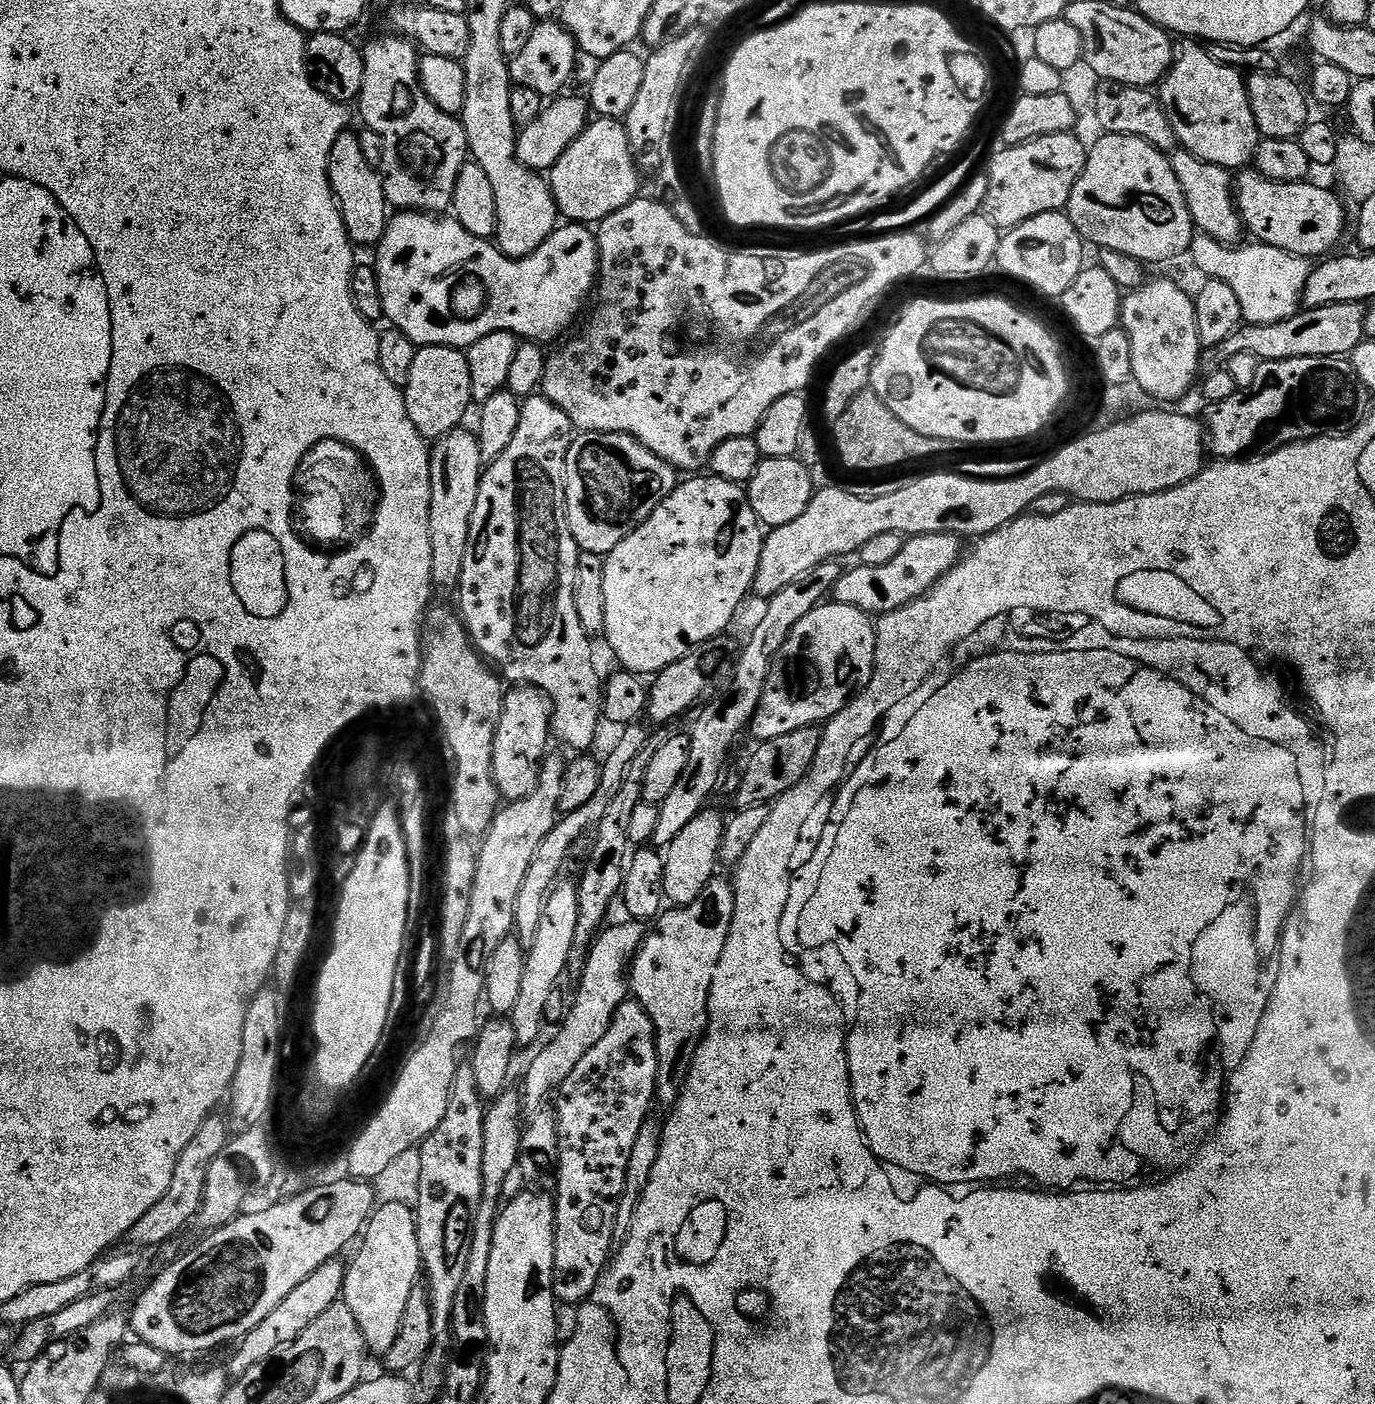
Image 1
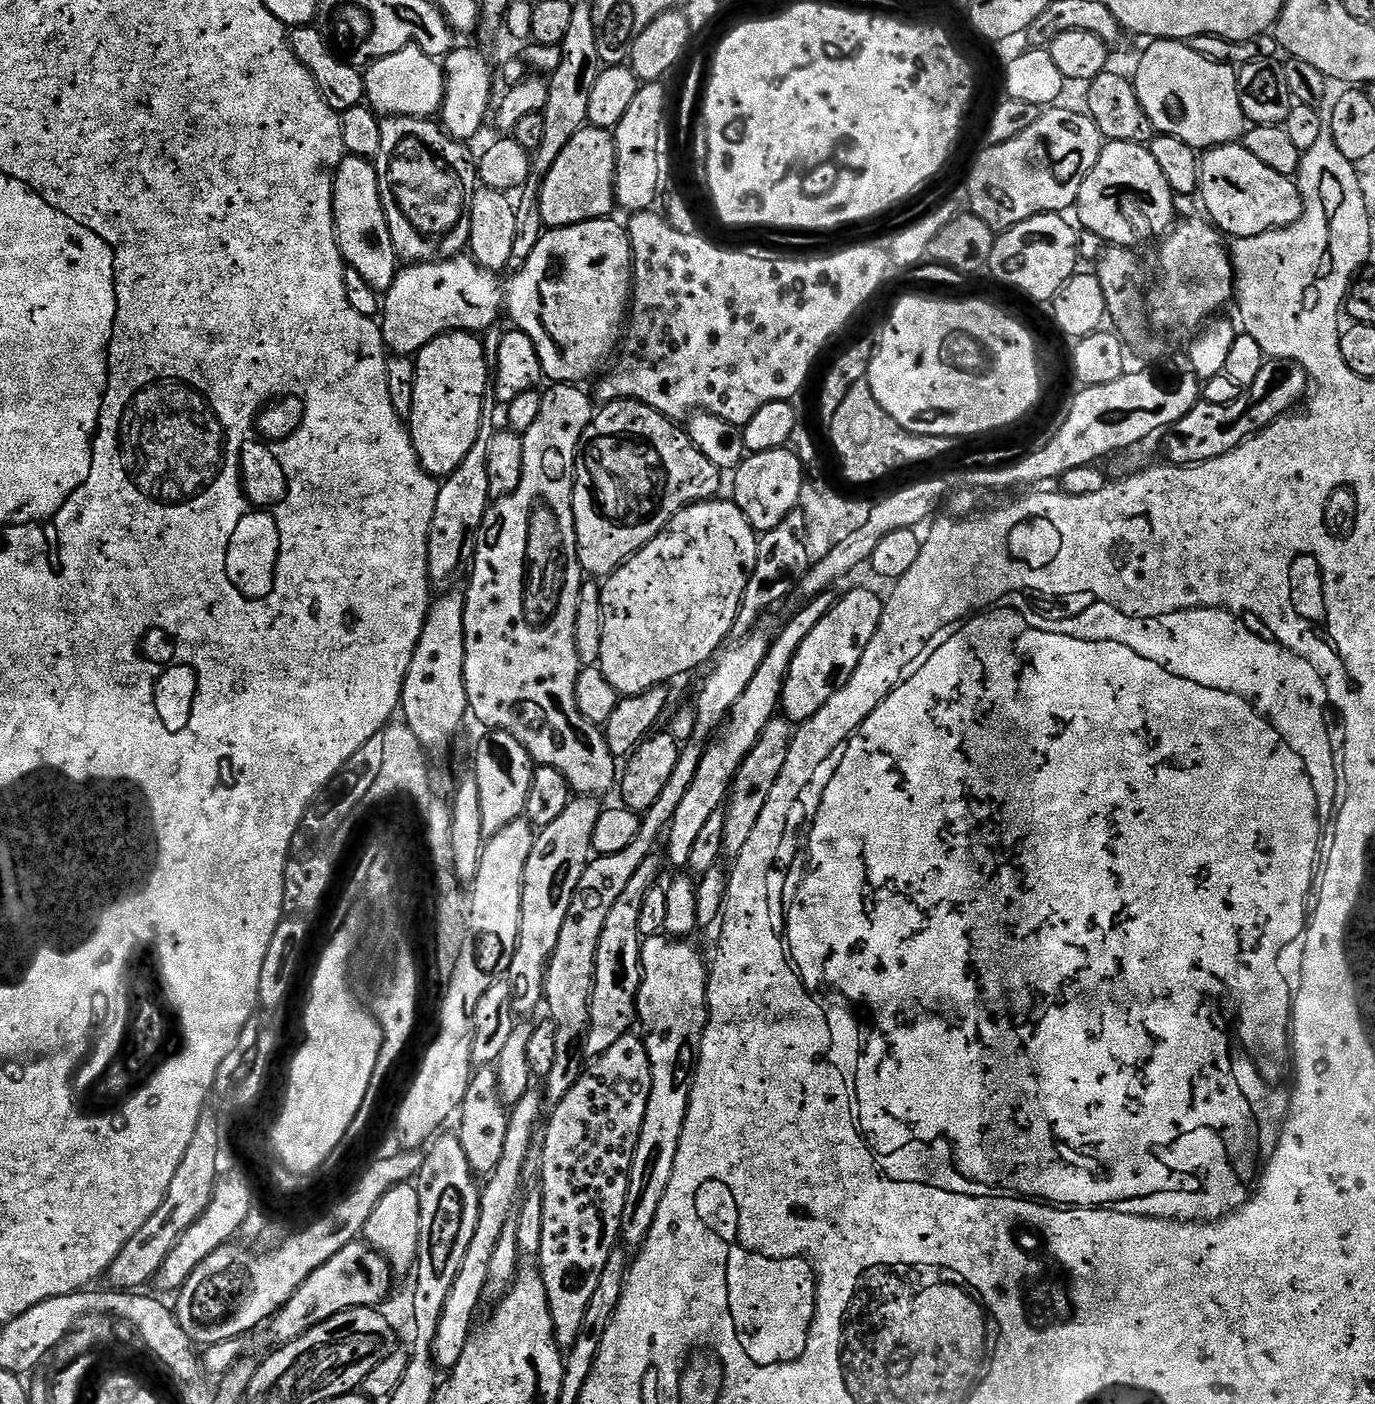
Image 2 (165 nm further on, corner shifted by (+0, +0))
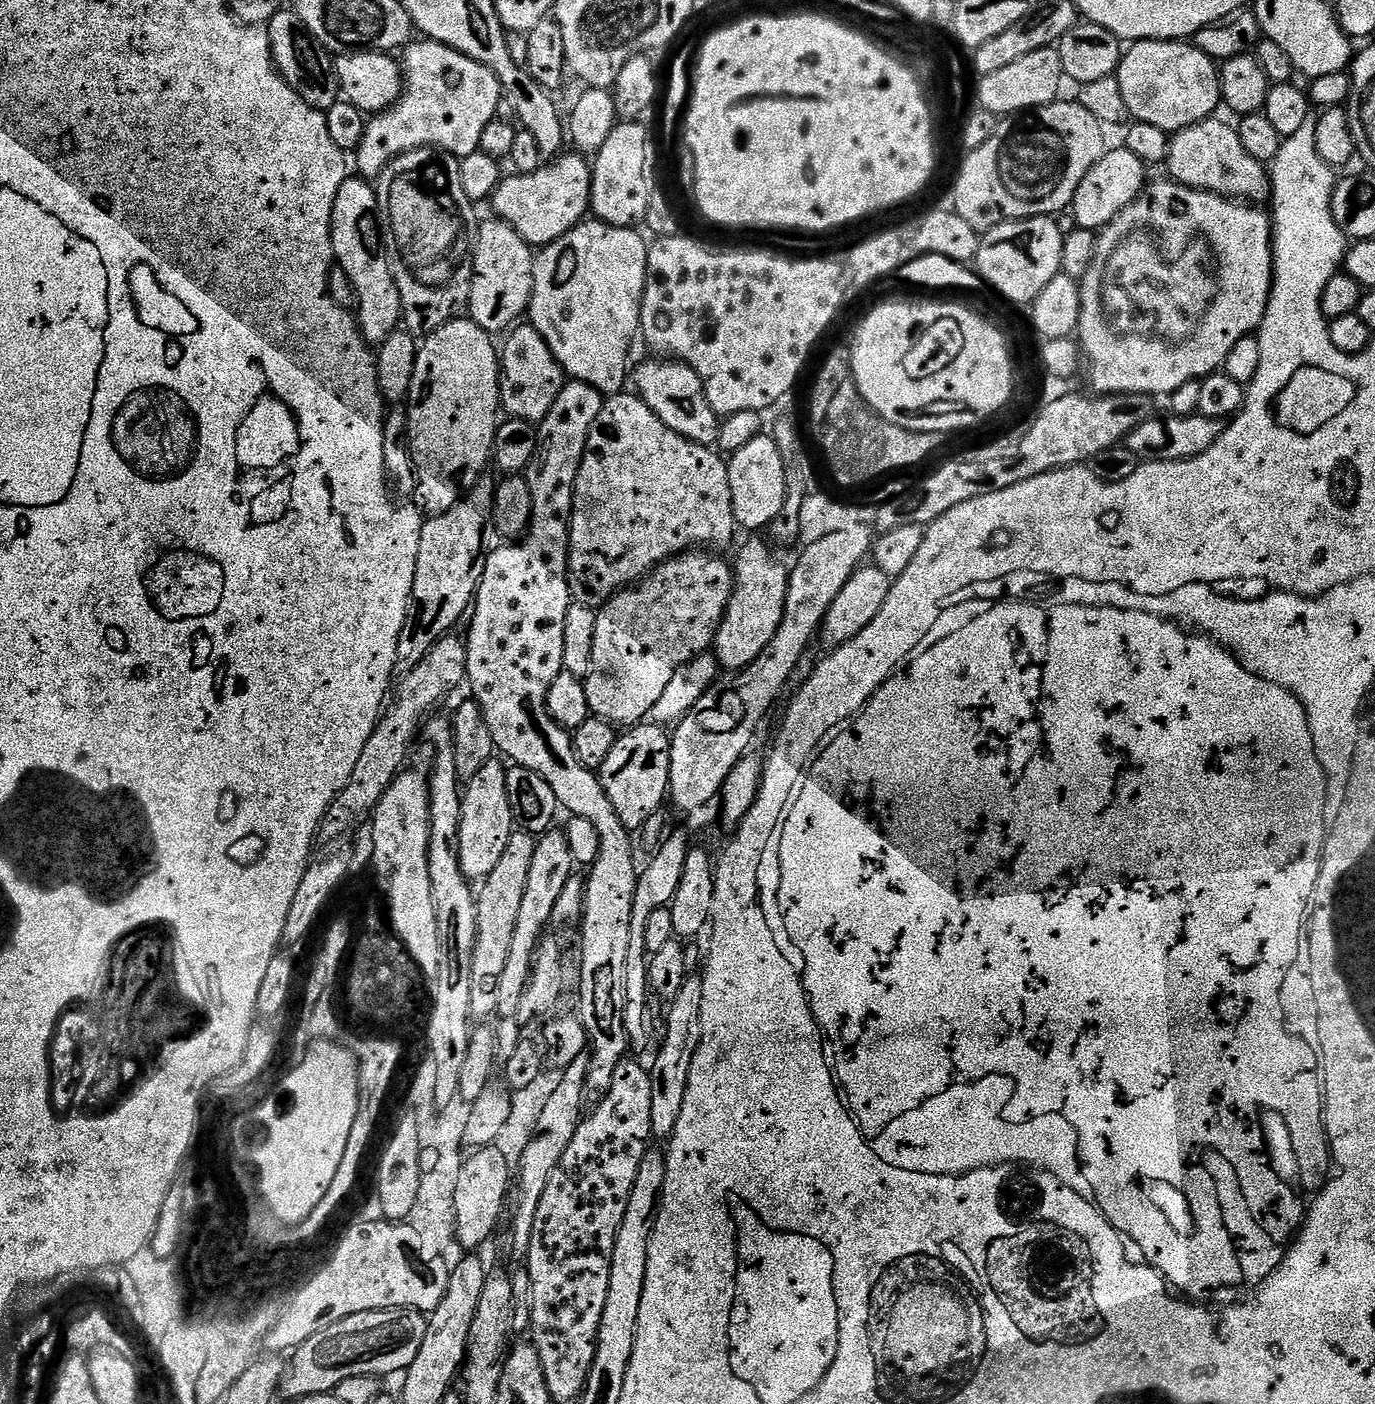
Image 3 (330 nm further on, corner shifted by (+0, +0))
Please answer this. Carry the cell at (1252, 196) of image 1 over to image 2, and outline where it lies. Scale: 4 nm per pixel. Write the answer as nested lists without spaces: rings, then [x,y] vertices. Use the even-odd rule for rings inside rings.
[[[1243,143],[1209,148],[1199,157],[1198,163],[1198,200],[1208,211],[1207,219],[1225,237],[1250,238],[1273,232],[1276,228],[1289,228],[1298,222],[1304,209],[1304,195],[1300,193],[1299,183],[1291,176],[1278,174],[1278,170],[1270,170],[1270,166],[1254,158]]]

